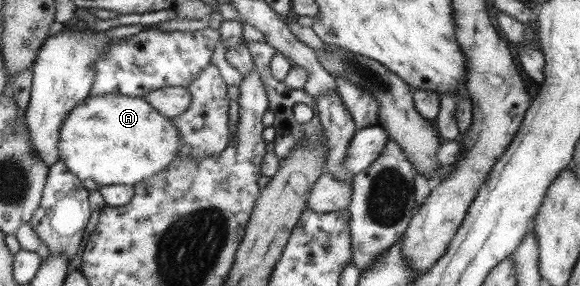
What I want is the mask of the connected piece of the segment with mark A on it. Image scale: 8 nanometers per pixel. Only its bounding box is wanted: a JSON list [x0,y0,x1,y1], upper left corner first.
[57,94,180,189]

